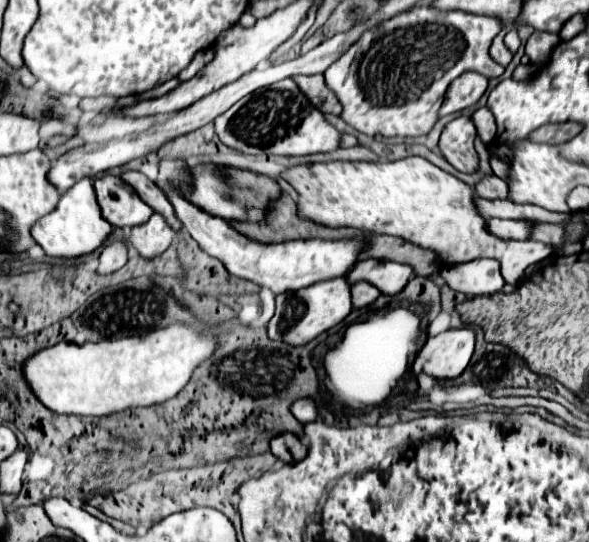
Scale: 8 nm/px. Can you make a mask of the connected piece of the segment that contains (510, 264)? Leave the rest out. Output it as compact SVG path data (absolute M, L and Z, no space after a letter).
M405 157L389 163L329 161L299 165L283 173L283 179L299 193L299 211L315 223L329 227L353 227L407 239L437 251L447 265L489 257L501 263L505 283L517 285L525 269L545 261L553 249L537 241L501 239L487 229L487 221L475 205L475 189L441 171L423 157Z

